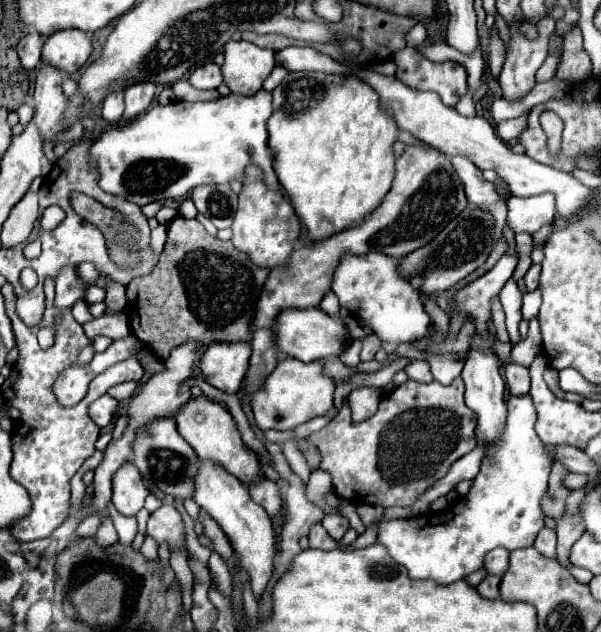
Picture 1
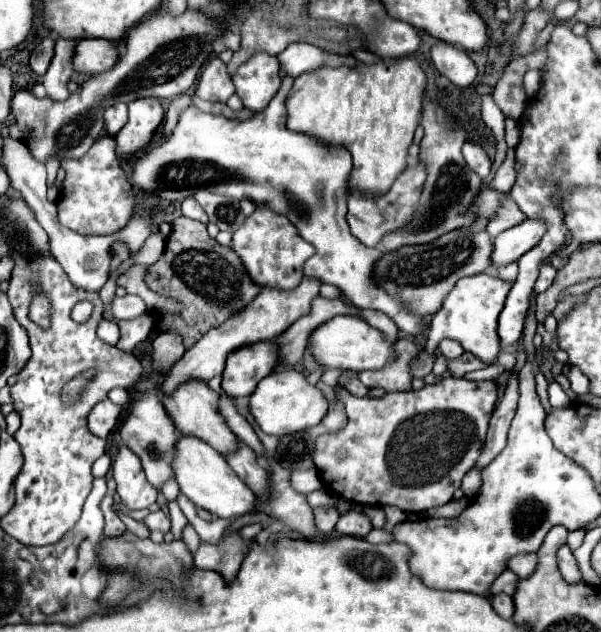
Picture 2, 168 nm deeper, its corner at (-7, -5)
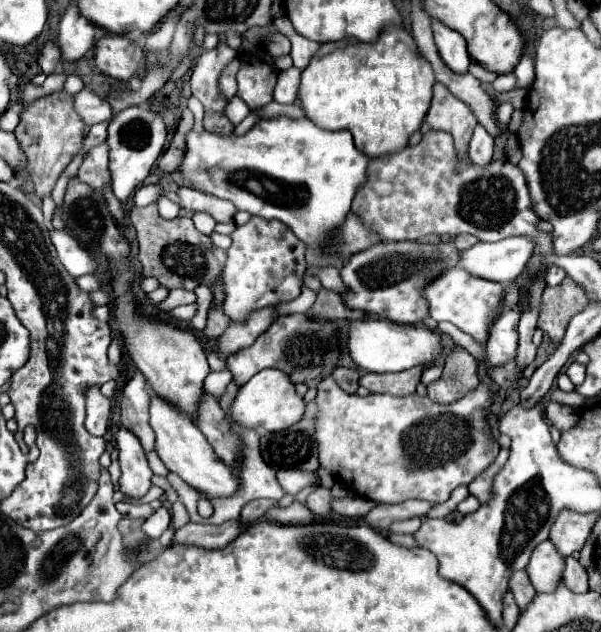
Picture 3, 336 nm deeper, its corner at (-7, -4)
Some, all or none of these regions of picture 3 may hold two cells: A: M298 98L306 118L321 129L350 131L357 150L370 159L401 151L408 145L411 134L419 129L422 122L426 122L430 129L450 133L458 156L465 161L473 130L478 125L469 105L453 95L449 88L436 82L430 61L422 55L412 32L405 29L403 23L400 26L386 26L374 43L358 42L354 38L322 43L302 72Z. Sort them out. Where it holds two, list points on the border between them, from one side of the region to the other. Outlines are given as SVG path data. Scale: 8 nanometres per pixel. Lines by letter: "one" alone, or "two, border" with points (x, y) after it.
A: two, border (436, 82), (432, 86), (430, 103), (424, 116), (424, 121)

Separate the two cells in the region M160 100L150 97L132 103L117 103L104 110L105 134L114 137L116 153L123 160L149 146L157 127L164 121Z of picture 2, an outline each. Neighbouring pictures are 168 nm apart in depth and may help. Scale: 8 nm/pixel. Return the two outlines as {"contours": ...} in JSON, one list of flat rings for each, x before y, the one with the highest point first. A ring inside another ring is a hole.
{"contours":[[[154,97,128,103,128,120,114,137,118,157,129,160,145,150,157,127,164,121,164,113,160,100]],[[117,103,104,110,105,134,115,137,128,120,128,103]]]}

